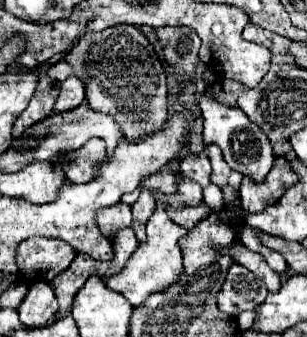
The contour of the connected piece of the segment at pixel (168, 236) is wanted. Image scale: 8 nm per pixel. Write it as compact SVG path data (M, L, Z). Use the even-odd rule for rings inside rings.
M183 175L179 177L177 187L179 187L177 193L173 193L173 195L161 195L157 199L157 211L153 211L153 215L149 217L149 223L147 223L147 239L143 243L139 243L139 247L129 257L129 261L125 263L125 267L119 273L103 279L105 285L111 291L121 293L125 299L129 299L129 303L133 303L133 307L141 305L153 291L163 291L169 285L173 285L173 283L179 281L179 275L181 275L179 239L183 235L187 235L187 231L181 225L169 221L167 207L183 207L183 205L203 203L203 189L201 189L201 185L197 185L195 181L191 181L189 177L183 177Z

